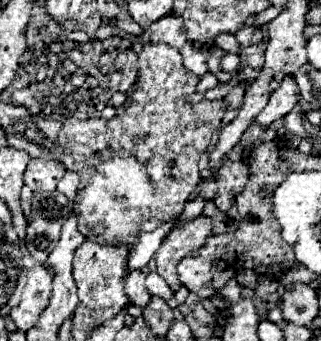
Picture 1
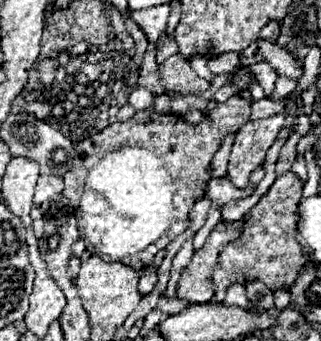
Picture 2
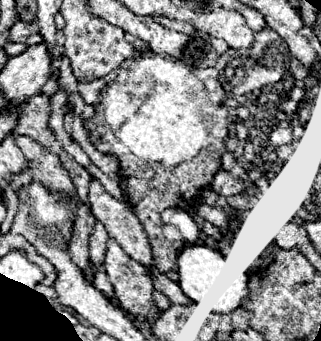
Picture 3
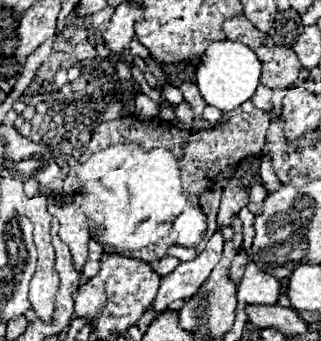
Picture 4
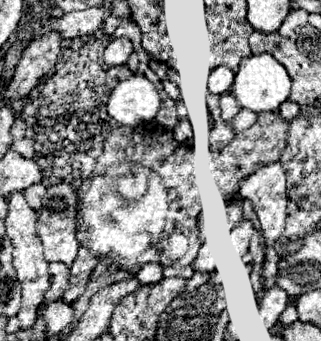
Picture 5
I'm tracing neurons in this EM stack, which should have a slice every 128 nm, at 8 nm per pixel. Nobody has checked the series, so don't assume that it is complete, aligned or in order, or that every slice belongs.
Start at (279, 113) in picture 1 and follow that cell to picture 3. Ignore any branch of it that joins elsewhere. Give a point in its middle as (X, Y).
(119, 223)

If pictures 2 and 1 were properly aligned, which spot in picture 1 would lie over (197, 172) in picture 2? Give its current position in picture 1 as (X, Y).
(191, 165)

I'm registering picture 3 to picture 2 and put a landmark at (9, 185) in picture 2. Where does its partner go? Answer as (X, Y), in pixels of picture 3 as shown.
(241, 21)

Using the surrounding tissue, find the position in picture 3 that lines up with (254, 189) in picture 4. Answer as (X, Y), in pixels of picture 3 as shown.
(93, 213)

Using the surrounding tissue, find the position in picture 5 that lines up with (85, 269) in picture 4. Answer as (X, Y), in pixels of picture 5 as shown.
(68, 286)

